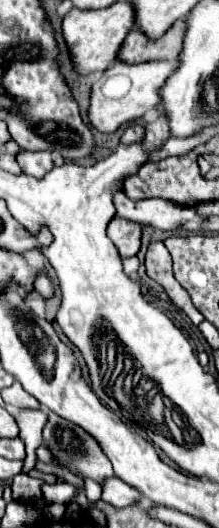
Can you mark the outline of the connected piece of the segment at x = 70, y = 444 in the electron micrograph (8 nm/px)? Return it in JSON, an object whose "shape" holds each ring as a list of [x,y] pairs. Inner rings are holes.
{"shape":[[[49,413],[43,439],[61,465],[99,483],[113,477],[113,467],[109,467],[109,459],[105,459],[97,441],[91,439],[81,427],[61,419],[59,415]]]}

